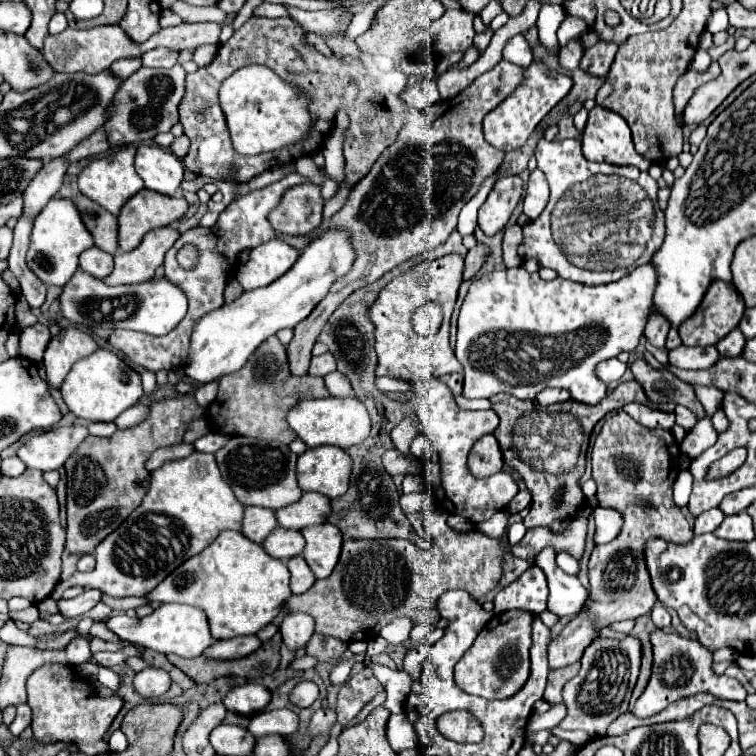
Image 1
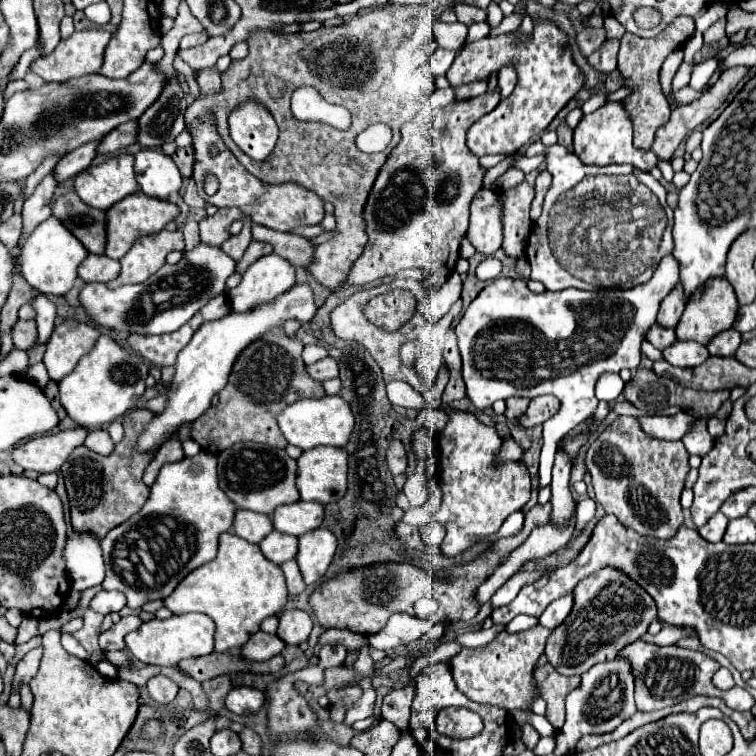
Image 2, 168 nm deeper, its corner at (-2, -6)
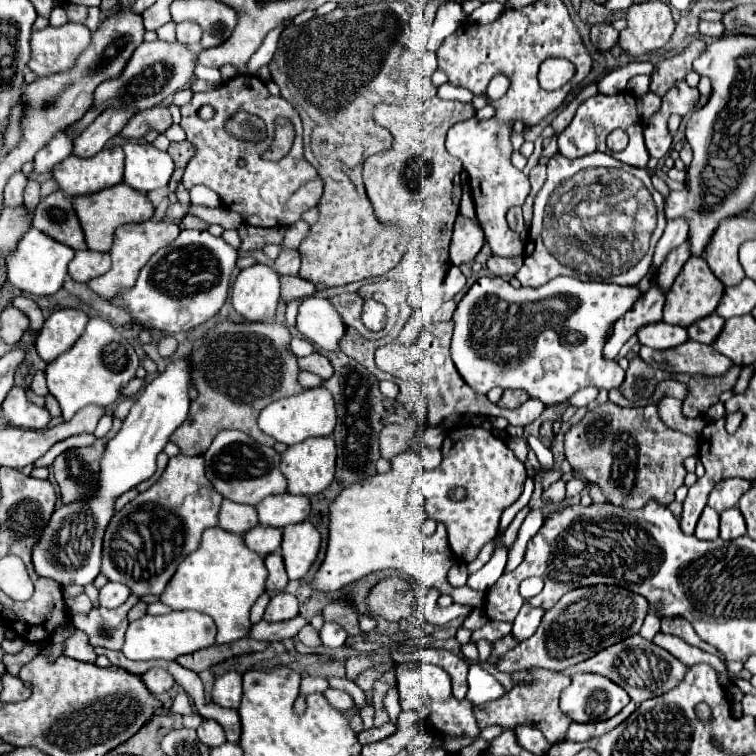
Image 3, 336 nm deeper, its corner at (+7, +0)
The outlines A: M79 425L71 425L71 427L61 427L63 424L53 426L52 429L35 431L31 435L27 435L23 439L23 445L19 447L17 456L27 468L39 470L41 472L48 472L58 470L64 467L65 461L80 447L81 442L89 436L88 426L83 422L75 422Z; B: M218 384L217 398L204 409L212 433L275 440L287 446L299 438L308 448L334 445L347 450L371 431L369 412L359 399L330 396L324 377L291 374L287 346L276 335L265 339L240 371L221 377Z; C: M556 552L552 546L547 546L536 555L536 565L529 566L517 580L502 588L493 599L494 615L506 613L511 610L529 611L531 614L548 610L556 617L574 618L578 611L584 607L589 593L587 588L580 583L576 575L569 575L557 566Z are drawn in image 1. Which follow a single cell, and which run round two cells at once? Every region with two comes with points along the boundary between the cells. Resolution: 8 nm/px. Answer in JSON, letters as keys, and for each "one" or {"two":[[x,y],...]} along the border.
{"A":"one","B":{"two":[[329,396],[300,398],[288,409],[285,420],[297,438]]},"C":{"two":[[535,565],[542,570],[547,583],[546,609]]}}

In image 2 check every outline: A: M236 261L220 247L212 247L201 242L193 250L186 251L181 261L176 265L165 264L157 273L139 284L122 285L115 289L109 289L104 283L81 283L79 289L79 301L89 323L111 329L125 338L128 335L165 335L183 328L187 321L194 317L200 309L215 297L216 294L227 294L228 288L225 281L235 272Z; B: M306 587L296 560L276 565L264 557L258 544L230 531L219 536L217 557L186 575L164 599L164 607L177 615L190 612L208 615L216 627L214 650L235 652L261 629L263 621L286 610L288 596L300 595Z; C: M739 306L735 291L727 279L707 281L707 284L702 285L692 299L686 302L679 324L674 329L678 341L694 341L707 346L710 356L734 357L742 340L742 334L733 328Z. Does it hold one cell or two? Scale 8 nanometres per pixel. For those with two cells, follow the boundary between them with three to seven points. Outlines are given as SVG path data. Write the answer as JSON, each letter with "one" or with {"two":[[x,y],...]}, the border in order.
{"A":"one","B":{"two":[[280,565],[285,580],[288,595]]},"C":{"two":[[732,328],[722,330],[705,345]]}}

